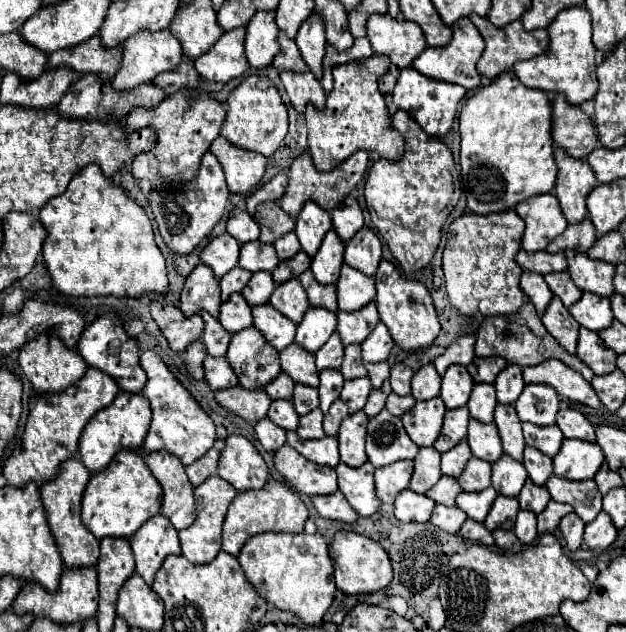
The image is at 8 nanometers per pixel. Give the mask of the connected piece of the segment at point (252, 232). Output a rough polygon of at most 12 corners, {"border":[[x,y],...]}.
{"border":[[234,207],[228,233],[240,243],[256,241],[260,227],[248,211]]}

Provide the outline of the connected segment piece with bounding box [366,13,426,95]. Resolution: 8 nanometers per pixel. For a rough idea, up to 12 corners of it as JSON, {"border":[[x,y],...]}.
{"border":[[370,15],[374,53],[388,55],[390,69],[378,79],[392,93],[400,71],[426,49],[418,23]]}

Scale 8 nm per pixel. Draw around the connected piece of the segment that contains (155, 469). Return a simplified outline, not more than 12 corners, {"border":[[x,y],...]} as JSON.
{"border":[[168,451],[146,455],[164,489],[160,513],[178,531],[196,517],[194,487]]}

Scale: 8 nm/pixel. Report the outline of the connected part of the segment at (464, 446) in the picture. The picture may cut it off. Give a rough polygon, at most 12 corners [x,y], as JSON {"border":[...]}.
{"border":[[468,441],[442,453],[442,473],[458,477],[472,457]]}

